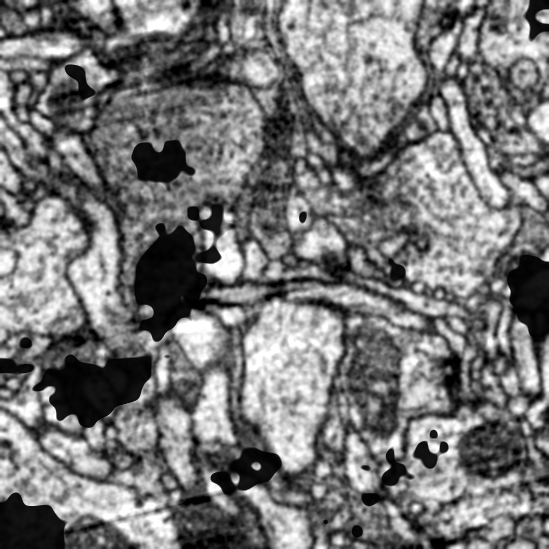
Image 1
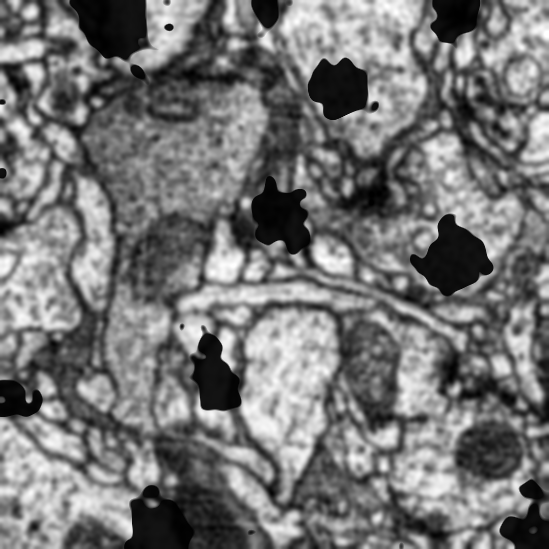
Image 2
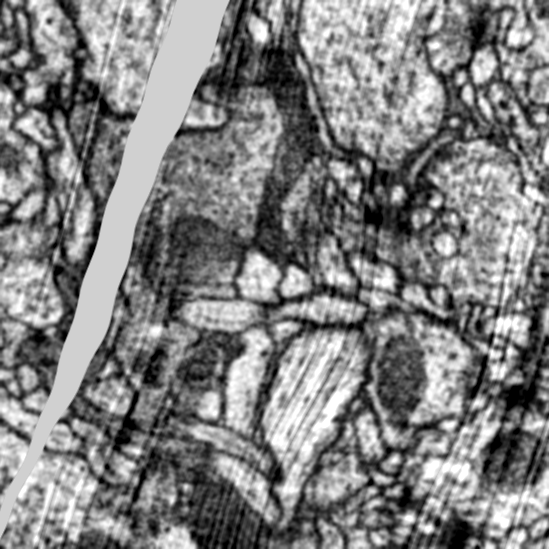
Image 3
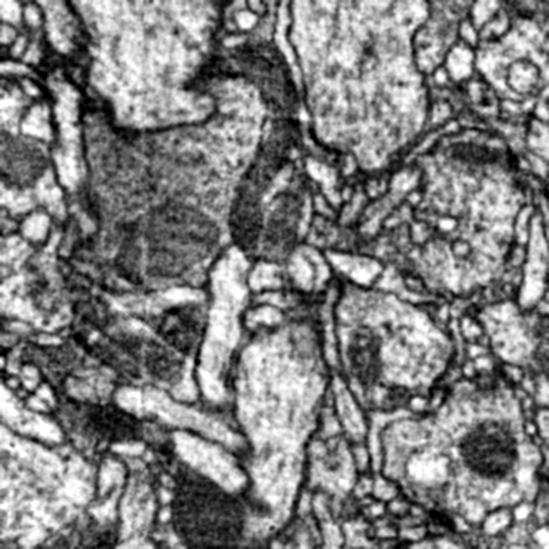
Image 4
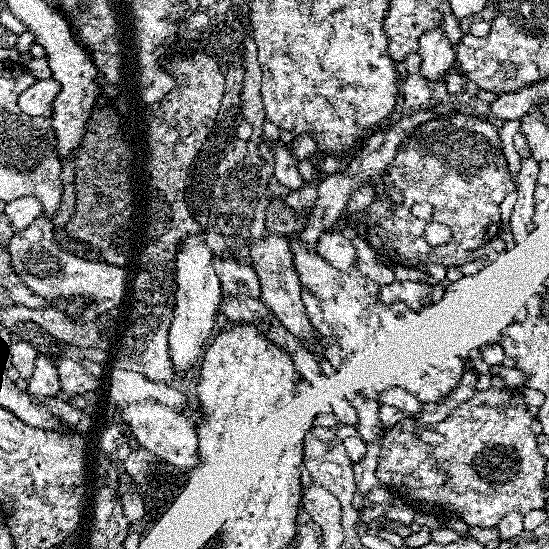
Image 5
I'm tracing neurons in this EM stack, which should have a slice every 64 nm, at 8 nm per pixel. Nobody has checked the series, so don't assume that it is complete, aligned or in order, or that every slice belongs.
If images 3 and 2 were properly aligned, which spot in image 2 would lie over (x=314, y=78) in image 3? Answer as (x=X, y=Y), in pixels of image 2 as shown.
(x=302, y=73)

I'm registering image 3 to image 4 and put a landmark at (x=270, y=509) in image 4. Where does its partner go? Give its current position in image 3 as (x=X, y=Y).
(x=278, y=512)

